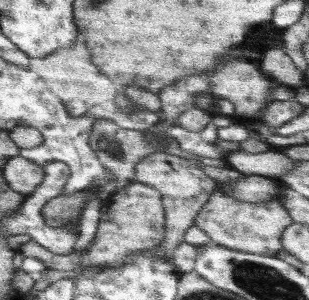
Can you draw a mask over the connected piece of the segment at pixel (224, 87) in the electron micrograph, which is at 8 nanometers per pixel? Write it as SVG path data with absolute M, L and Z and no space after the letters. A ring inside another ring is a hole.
M245 61L225 63L221 69L211 73L215 73L215 77L209 81L209 91L214 97L225 98L233 103L236 119L257 115L259 109L263 113L273 100L272 91L281 85L259 71L258 65L249 69Z

